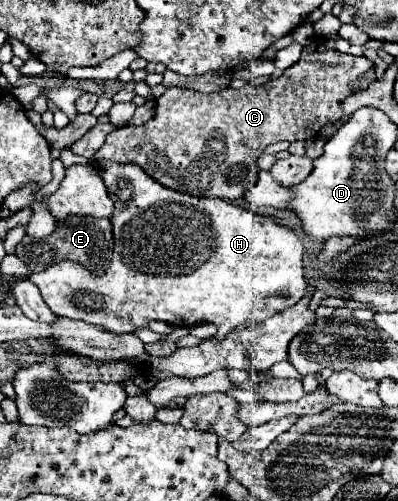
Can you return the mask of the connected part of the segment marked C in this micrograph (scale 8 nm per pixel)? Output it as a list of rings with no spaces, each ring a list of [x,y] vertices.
[[[321,37],[317,39],[311,39],[309,45],[303,47],[303,53],[301,53],[301,59],[299,63],[295,63],[293,67],[285,69],[283,75],[277,79],[277,81],[269,81],[261,87],[253,87],[253,85],[247,85],[243,89],[231,89],[231,87],[225,87],[217,93],[199,93],[199,91],[191,91],[191,89],[181,89],[181,87],[171,87],[167,89],[159,99],[157,99],[157,115],[139,125],[139,127],[121,127],[113,133],[107,135],[103,147],[95,153],[95,159],[109,159],[109,161],[115,161],[115,163],[137,163],[141,167],[145,167],[145,173],[149,177],[153,177],[155,181],[159,181],[161,185],[169,187],[169,189],[177,189],[181,193],[187,193],[187,195],[195,195],[195,197],[221,197],[221,199],[239,199],[257,179],[257,159],[259,155],[265,151],[267,145],[271,143],[277,143],[277,141],[307,141],[307,139],[313,139],[317,137],[317,133],[321,131],[321,127],[329,125],[329,123],[339,123],[343,119],[343,111],[341,111],[341,101],[345,97],[351,95],[349,91],[349,83],[359,79],[363,73],[367,73],[369,69],[373,67],[373,63],[367,59],[367,57],[355,57],[355,55],[345,55],[345,53],[339,53],[339,51],[333,51],[333,49],[327,49],[325,47],[325,41]]]

